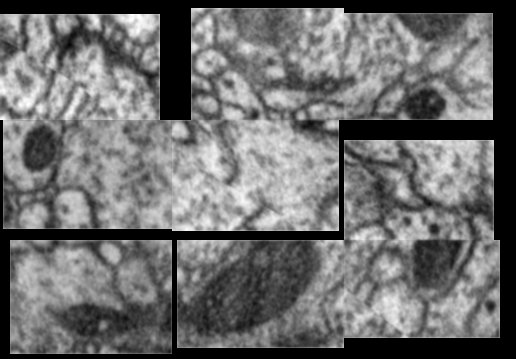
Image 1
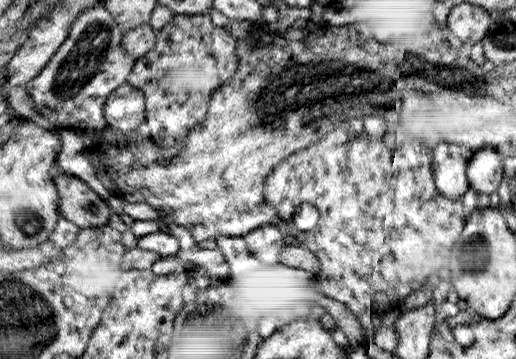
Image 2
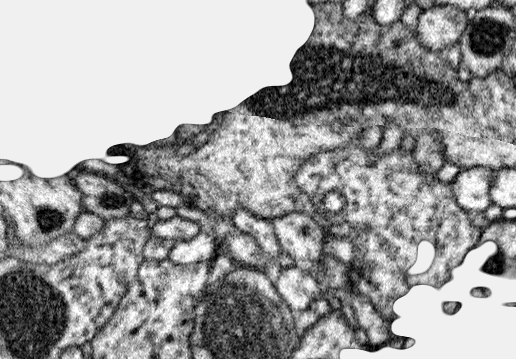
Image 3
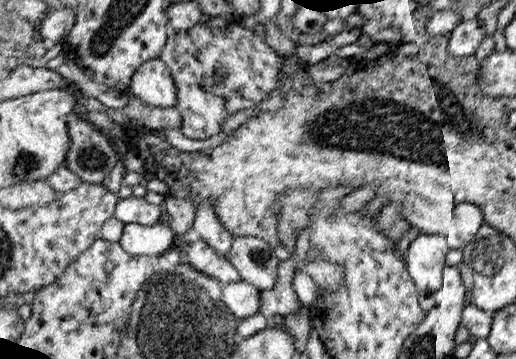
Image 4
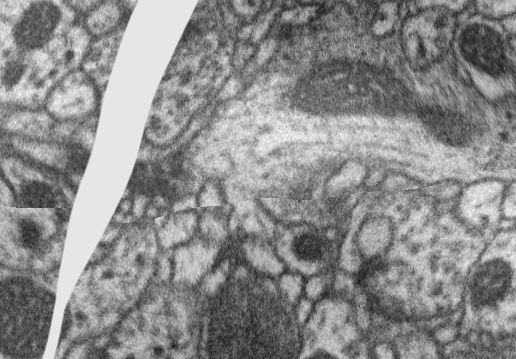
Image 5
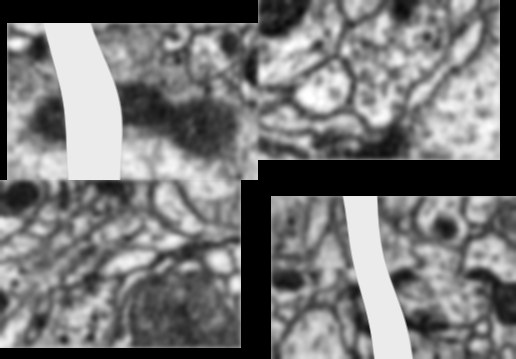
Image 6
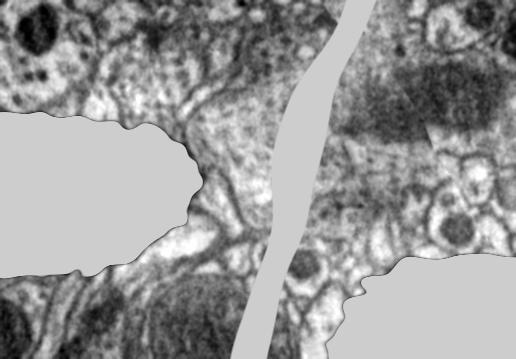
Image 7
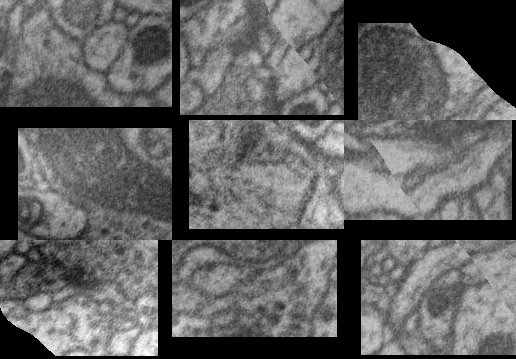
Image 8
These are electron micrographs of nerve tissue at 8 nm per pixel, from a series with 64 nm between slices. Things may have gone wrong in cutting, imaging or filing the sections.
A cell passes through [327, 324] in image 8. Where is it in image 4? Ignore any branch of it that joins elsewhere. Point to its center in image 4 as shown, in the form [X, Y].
[157, 87]

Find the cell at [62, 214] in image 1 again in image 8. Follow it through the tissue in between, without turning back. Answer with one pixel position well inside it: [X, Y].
[150, 54]

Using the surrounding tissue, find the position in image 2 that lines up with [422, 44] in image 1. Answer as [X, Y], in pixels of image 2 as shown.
[32, 277]

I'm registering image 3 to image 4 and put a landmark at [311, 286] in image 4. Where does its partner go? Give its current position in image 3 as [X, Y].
[353, 247]

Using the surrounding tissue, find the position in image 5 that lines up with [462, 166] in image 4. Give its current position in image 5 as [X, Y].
[467, 155]

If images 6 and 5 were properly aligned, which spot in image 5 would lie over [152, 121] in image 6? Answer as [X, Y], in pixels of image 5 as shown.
[388, 110]

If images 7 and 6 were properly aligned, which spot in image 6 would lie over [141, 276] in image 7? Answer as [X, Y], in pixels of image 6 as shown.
[116, 264]

